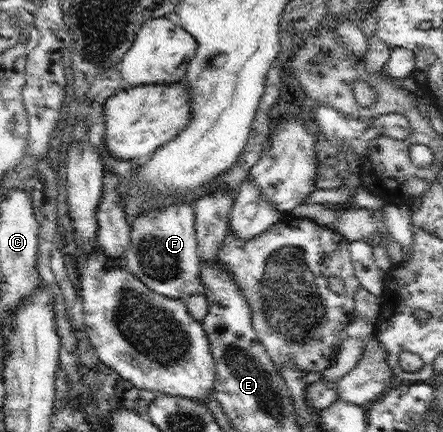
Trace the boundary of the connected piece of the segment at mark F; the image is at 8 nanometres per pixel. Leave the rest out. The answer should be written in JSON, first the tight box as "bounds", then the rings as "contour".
{"bounds":[123,203,203,299],"contour":[[[172,203],[163,208],[147,209],[133,220],[130,244],[123,265],[147,288],[169,298],[183,299],[203,294],[202,260],[198,254],[195,226],[195,204]]]}

